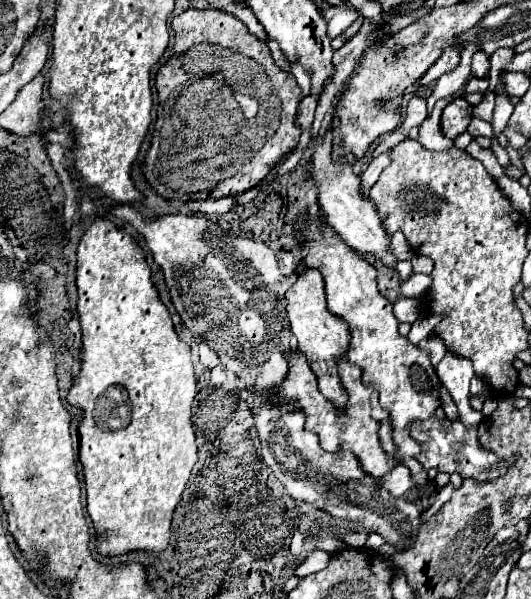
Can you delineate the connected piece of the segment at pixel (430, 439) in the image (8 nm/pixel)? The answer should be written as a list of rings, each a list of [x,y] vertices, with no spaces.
[[[428,418],[424,422],[412,422],[410,426],[410,436],[420,442],[422,452],[418,456],[418,462],[422,464],[424,470],[436,468],[438,472],[454,474],[458,472],[462,478],[472,478],[480,484],[496,480],[506,474],[506,470],[512,466],[510,460],[498,458],[494,452],[486,450],[480,440],[478,440],[478,424],[474,426],[464,426],[460,420],[450,420],[450,418]]]

